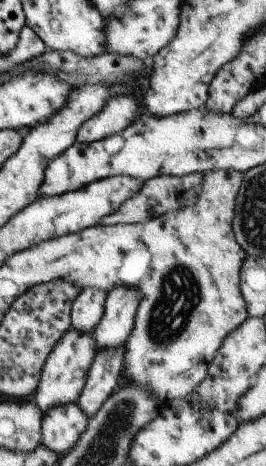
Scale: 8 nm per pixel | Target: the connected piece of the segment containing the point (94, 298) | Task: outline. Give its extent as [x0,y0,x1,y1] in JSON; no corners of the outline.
[71,288,106,334]

